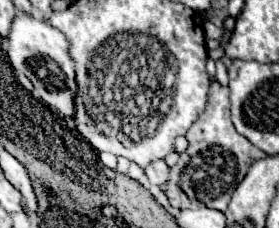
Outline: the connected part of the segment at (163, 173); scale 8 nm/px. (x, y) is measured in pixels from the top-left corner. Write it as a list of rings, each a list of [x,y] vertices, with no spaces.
[[[156,160],[156,162],[150,162],[146,168],[144,168],[150,184],[156,184],[156,186],[164,186],[168,182],[168,166],[162,162],[162,160]]]

